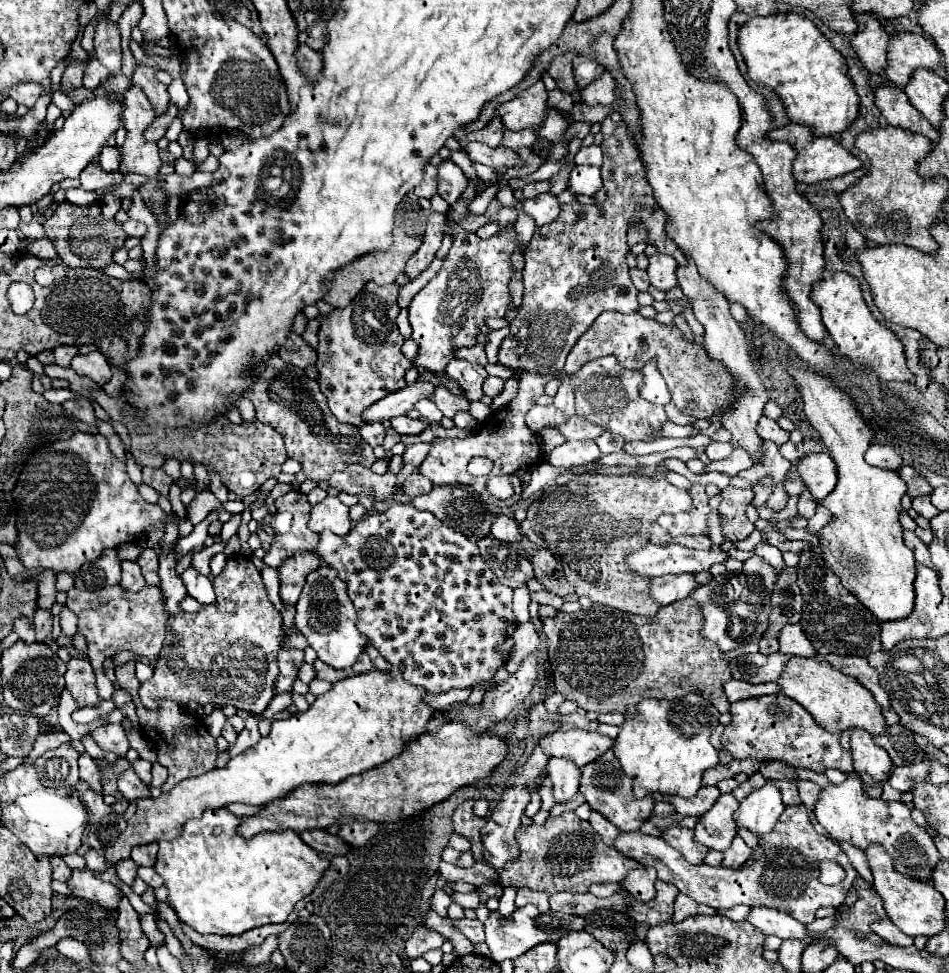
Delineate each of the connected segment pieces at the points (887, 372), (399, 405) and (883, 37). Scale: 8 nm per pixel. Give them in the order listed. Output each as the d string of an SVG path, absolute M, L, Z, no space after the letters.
M847 272L827 274L825 278L821 278L819 282L813 284L813 300L817 302L817 306L821 310L821 318L823 318L827 332L831 334L837 350L843 356L851 358L857 364L869 364L883 382L891 382L891 380L913 382L913 376L905 364L903 344L897 340L897 336L889 328L881 326L871 316L871 312L863 300L859 280L855 276L851 276Z
M415 382L415 384L407 384L405 388L381 398L381 402L375 402L373 406L369 406L369 410L365 410L365 418L363 420L371 420L371 422L383 422L383 420L391 420L393 416L403 416L407 414L413 404L421 398L427 398L433 394L437 386L431 382Z
M859 14L857 16L857 34L851 40L861 64L873 72L883 76L887 70L887 50L891 36L883 30L879 20L873 14Z

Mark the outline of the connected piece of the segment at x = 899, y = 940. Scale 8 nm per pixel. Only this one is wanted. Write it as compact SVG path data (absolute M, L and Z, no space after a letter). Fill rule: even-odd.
M889 918L875 922L875 924L871 926L871 930L873 930L875 934L879 934L883 940L887 940L887 942L891 942L891 944L897 944L897 946L911 946L911 944L913 944L913 938L907 936L905 932L901 932L899 928L895 928L895 924L893 924Z

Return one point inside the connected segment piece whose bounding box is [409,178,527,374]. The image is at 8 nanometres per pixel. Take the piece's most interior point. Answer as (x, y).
(473, 283)

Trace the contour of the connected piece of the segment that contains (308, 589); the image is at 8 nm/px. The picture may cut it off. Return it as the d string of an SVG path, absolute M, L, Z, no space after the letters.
M321 564L317 570L313 570L307 576L307 584L295 608L295 626L317 652L317 658L335 670L351 668L359 654L365 650L367 636L357 628L357 610L347 596L347 586L337 576L337 570L327 564Z

